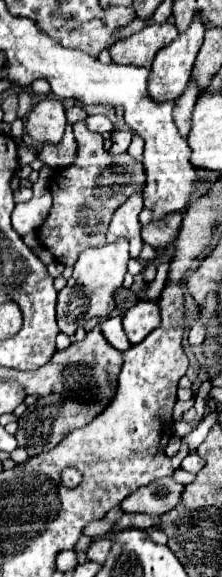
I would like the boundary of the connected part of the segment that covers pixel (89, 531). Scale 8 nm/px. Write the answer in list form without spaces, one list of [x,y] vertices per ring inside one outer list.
[[[104,519],[95,520],[83,529],[83,534],[95,539],[108,534],[113,526],[114,523],[106,522]]]

